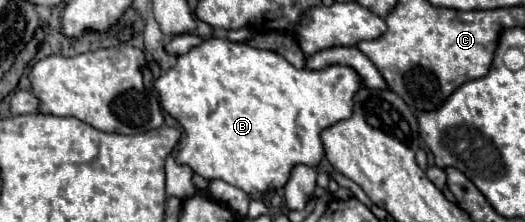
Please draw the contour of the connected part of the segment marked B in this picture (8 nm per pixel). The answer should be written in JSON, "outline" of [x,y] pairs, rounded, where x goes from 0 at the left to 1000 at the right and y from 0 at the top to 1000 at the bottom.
{"outline":[[[402,171],[402,180],[390,180],[383,207],[375,216],[364,216],[356,243],[341,252],[337,261],[337,297],[310,324],[299,369],[295,369],[295,396],[307,432],[307,468],[310,486],[349,568],[352,586],[352,649],[349,667],[337,685],[333,721],[341,739],[356,739],[368,775],[390,793],[390,802],[402,802],[402,811],[425,811],[440,838],[451,838],[459,847],[463,865],[470,874],[490,874],[490,865],[509,865],[509,856],[528,856],[528,847],[539,847],[554,793],[554,766],[566,748],[566,739],[581,739],[581,748],[608,748],[608,730],[615,721],[619,685],[615,685],[615,631],[611,631],[611,604],[615,604],[615,577],[630,577],[630,559],[642,559],[646,541],[661,541],[669,532],[669,486],[672,486],[672,432],[676,414],[684,414],[684,396],[691,396],[691,369],[688,369],[688,342],[669,306],[669,297],[627,297],[619,315],[566,315],[558,306],[539,252],[524,243],[524,234],[512,234],[512,225],[490,225],[490,216],[478,216],[470,198],[459,198],[459,189],[440,189],[440,180],[421,180],[421,171]]]}

